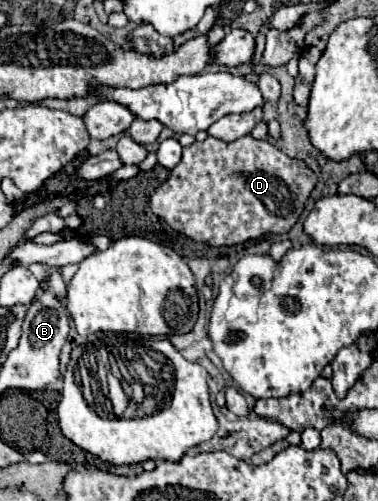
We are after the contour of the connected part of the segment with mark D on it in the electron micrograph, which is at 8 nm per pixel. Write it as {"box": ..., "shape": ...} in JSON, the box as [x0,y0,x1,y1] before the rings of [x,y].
{"box":[150,135,316,247],"shape":[[[246,135],[246,137],[242,137],[242,139],[236,139],[236,141],[232,141],[232,143],[226,143],[226,141],[220,141],[220,139],[216,139],[216,137],[208,137],[206,141],[194,141],[190,147],[184,147],[184,151],[182,151],[182,159],[180,159],[180,163],[170,171],[170,177],[154,191],[154,195],[150,197],[150,207],[152,207],[152,211],[160,217],[160,219],[164,219],[174,231],[178,231],[178,233],[182,233],[182,235],[186,235],[186,237],[190,237],[190,239],[194,239],[194,241],[204,241],[204,243],[210,243],[210,245],[216,245],[216,247],[220,247],[220,245],[238,245],[238,243],[246,243],[246,241],[252,241],[252,239],[260,239],[260,237],[264,237],[264,235],[268,235],[268,233],[276,233],[276,235],[282,235],[282,233],[288,233],[292,227],[294,227],[294,223],[298,221],[298,217],[302,215],[302,211],[304,211],[304,205],[306,205],[306,199],[310,197],[310,191],[314,189],[314,183],[316,183],[316,175],[302,163],[302,161],[298,161],[298,159],[290,159],[286,153],[282,153],[280,149],[276,149],[272,143],[268,143],[268,141],[256,141],[256,139],[252,139],[250,135]]]}

